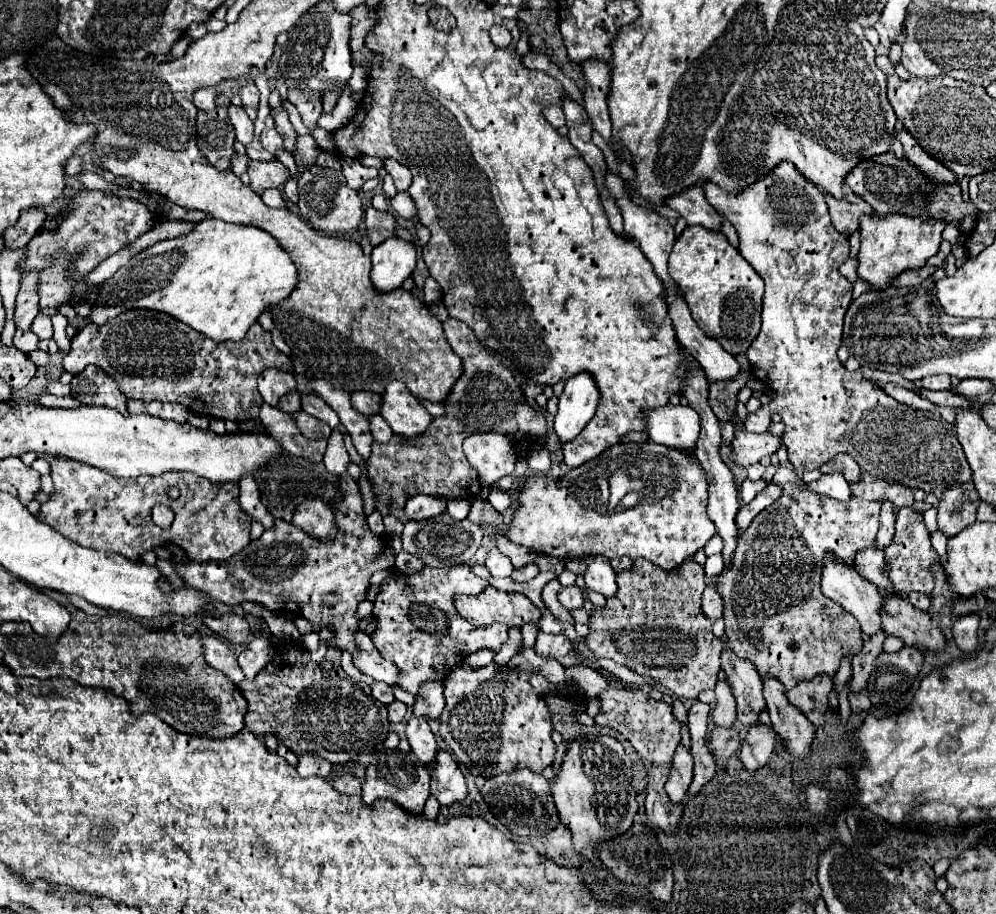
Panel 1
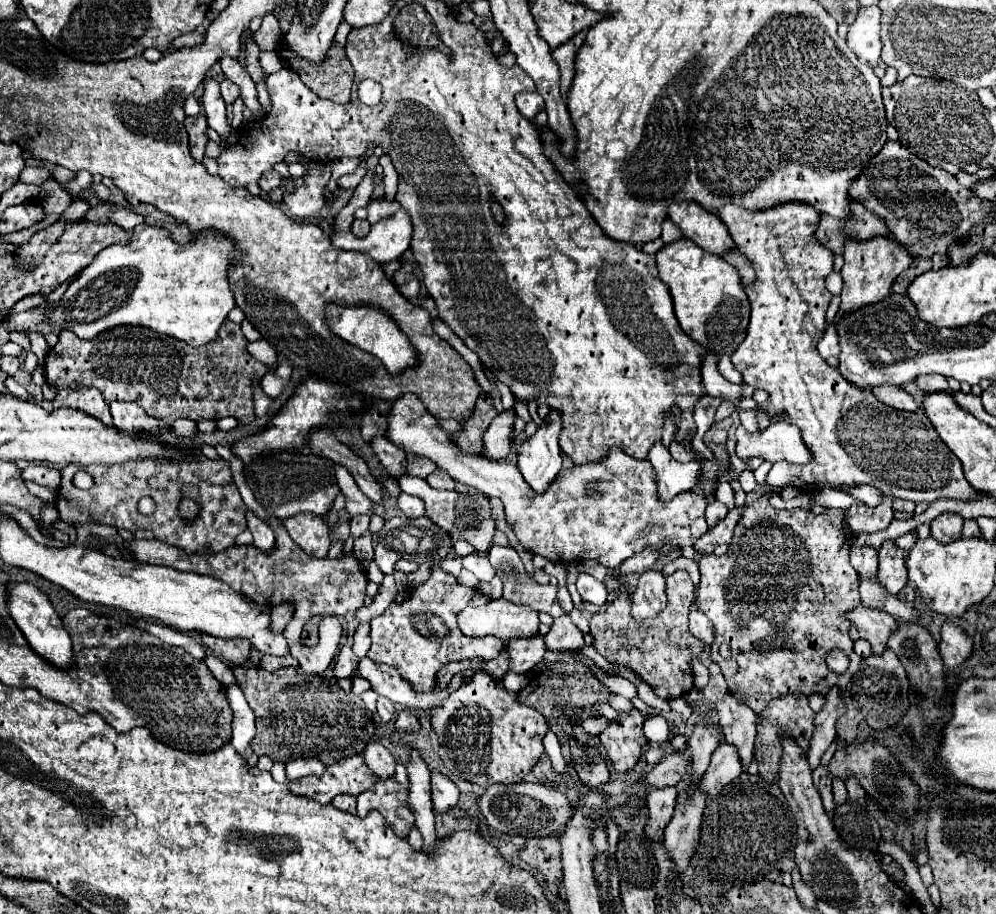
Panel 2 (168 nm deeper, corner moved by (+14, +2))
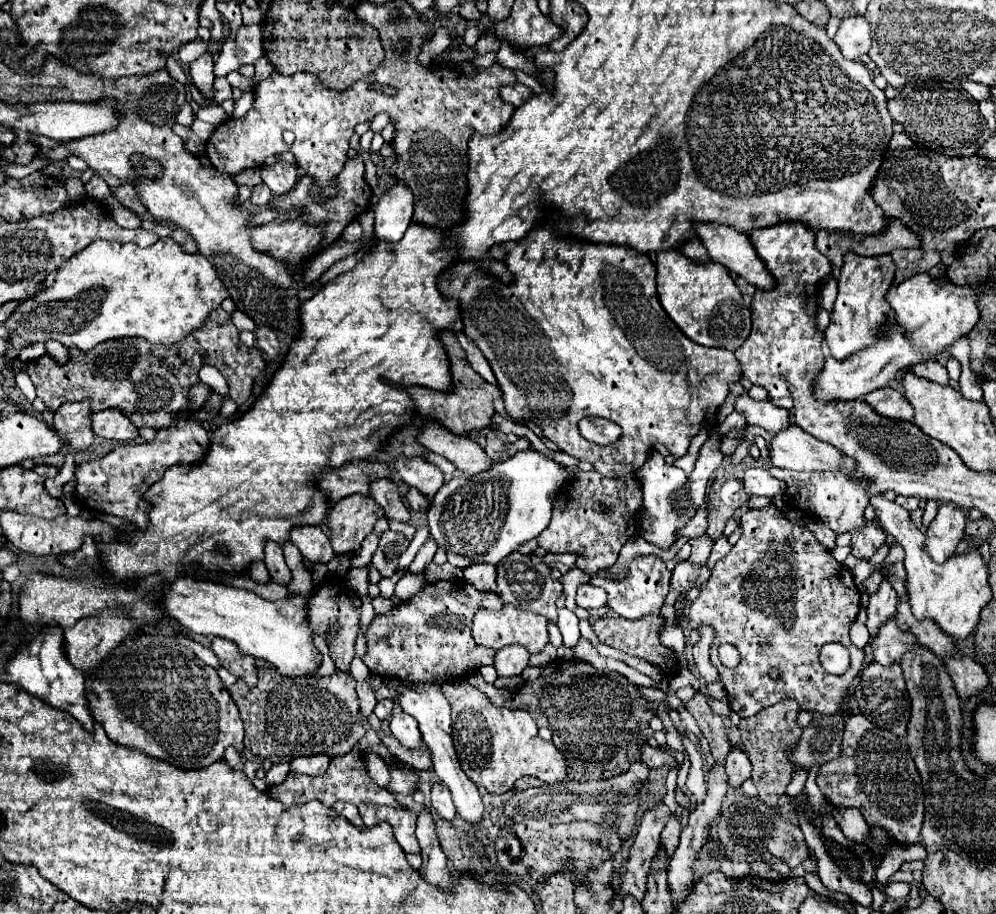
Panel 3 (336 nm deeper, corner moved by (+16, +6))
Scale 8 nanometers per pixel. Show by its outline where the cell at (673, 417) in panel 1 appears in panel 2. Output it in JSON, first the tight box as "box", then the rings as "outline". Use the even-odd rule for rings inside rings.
{"box":[648,443,700,501],"outline":[[[656,443],[650,449],[648,461],[652,463],[654,473],[656,473],[660,501],[668,501],[668,499],[676,497],[678,493],[694,491],[698,477],[700,477],[700,463],[698,461],[678,463],[672,459],[670,451],[662,443]]]}

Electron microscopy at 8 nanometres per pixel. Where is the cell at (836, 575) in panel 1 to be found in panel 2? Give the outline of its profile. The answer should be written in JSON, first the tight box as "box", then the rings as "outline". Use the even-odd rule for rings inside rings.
{"box":[846,605,900,655],"outline":[[[862,605],[846,613],[846,617],[858,625],[860,637],[872,645],[872,651],[876,655],[882,655],[886,651],[888,637],[900,627],[896,619],[890,619],[890,615],[882,615],[882,611],[866,611]]]}

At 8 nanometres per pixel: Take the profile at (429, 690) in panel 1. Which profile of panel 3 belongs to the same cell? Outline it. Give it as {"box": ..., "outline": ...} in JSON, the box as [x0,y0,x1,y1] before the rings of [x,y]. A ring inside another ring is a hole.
{"box":[390,711,422,749],"outline":[[[404,711],[392,715],[392,719],[390,719],[390,731],[408,749],[418,749],[422,745],[422,735],[420,735],[416,719],[410,717],[410,715],[406,715]]]}

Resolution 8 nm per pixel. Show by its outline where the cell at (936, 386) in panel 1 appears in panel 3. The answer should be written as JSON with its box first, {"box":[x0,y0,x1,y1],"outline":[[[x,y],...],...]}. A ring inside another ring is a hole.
{"box":[912,361,948,383],"outline":[[[928,361],[928,363],[922,363],[922,365],[914,365],[912,367],[912,373],[918,375],[918,377],[924,377],[928,381],[934,381],[934,383],[948,383],[948,373],[946,373],[946,367],[944,363],[940,361]]]}

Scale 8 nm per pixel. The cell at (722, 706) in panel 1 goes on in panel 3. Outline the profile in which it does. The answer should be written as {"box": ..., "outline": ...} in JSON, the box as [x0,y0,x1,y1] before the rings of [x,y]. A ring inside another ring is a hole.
{"box":[662,813,682,855],"outline":[[[676,813],[670,815],[670,821],[666,823],[664,831],[662,831],[662,847],[666,847],[666,851],[672,855],[672,851],[678,847],[678,839],[680,839],[680,831],[682,831],[682,825],[680,825],[680,819]]]}

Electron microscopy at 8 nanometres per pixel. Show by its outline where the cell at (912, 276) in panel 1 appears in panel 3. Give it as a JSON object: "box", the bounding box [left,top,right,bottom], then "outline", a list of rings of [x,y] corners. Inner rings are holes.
{"box":[892,249,940,285],"outline":[[[902,249],[902,251],[894,251],[892,253],[894,261],[896,261],[896,277],[894,277],[894,285],[900,285],[902,281],[906,281],[908,277],[922,273],[922,271],[930,271],[934,265],[940,263],[940,253],[938,251],[918,251],[918,249]]]}

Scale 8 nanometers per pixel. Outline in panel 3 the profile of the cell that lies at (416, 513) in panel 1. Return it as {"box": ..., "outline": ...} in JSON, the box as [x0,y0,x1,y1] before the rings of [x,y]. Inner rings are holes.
{"box":[406,487,430,511],"outline":[[[410,487],[408,493],[406,493],[406,505],[408,505],[410,511],[426,511],[428,505],[430,505],[430,501],[428,501],[428,497],[422,495],[418,489]]]}

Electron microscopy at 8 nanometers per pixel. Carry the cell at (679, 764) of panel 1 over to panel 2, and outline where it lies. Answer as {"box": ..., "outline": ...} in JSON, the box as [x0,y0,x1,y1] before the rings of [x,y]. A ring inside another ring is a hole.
{"box":[644,787,678,843],"outline":[[[666,787],[666,791],[650,791],[648,805],[646,805],[648,821],[644,827],[644,835],[648,841],[662,843],[664,827],[668,825],[668,821],[672,819],[672,813],[674,813],[676,797],[678,797],[678,793],[674,787]]]}

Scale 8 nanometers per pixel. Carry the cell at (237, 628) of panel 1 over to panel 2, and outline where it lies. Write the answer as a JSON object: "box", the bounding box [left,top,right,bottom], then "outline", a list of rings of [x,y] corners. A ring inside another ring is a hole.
{"box":[200,635,250,665],"outline":[[[200,635],[202,643],[214,651],[216,657],[222,657],[228,663],[242,665],[250,659],[250,643],[246,639],[214,639],[210,635]]]}

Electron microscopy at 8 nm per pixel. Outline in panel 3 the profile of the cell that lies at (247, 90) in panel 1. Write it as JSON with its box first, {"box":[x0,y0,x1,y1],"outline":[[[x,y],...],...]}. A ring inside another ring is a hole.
{"box":[214,77,232,103],"outline":[[[218,77],[214,81],[214,99],[216,103],[222,103],[224,99],[232,99],[232,87],[226,81],[226,77]]]}

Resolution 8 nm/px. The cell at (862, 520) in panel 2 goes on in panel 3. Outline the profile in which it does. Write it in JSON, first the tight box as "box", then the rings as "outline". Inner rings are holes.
{"box":[852,521,886,559],"outline":[[[866,521],[864,527],[852,531],[852,555],[868,559],[886,541],[884,529],[876,521]]]}

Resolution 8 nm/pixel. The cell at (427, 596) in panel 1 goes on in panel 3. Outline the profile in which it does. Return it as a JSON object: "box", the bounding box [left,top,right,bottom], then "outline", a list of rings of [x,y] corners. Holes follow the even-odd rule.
{"box":[364,581,504,681],"outline":[[[436,581],[426,585],[420,593],[410,597],[406,603],[390,609],[388,615],[376,615],[372,625],[366,631],[366,655],[364,663],[374,675],[396,675],[406,681],[436,681],[436,679],[454,679],[472,669],[480,669],[482,665],[492,665],[496,651],[488,647],[480,647],[474,643],[470,635],[472,615],[481,607],[498,611],[504,602],[496,593],[476,591],[470,583],[464,581]]]}

